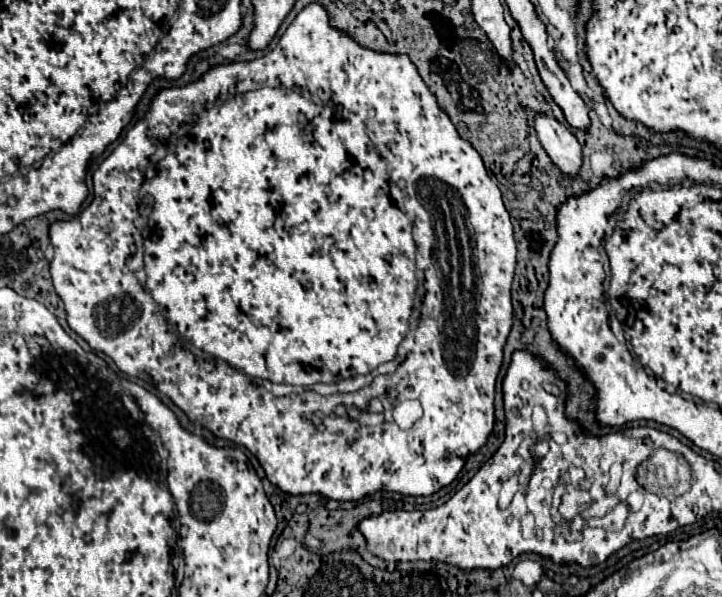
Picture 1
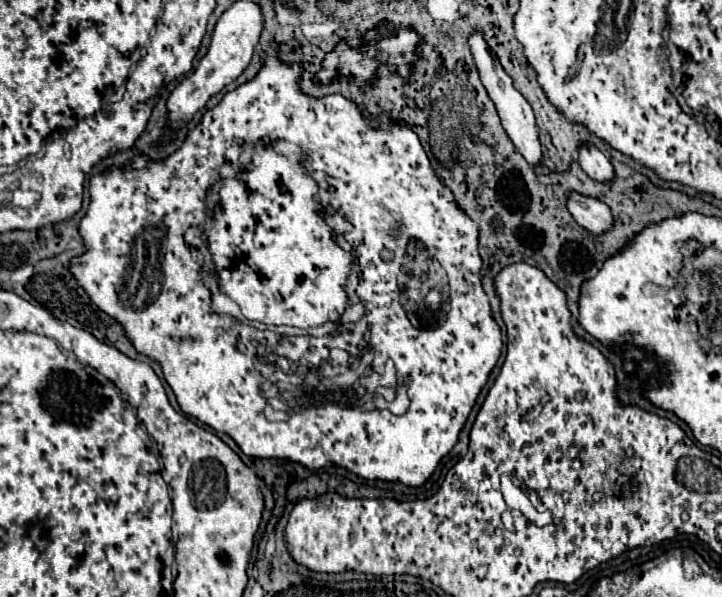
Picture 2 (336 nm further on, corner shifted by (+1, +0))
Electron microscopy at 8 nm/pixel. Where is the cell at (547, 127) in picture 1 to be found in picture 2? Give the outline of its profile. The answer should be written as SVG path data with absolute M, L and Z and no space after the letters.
M570 192L566 200L566 208L572 214L572 218L592 234L602 234L612 226L610 208L602 200L596 200L592 196Z

